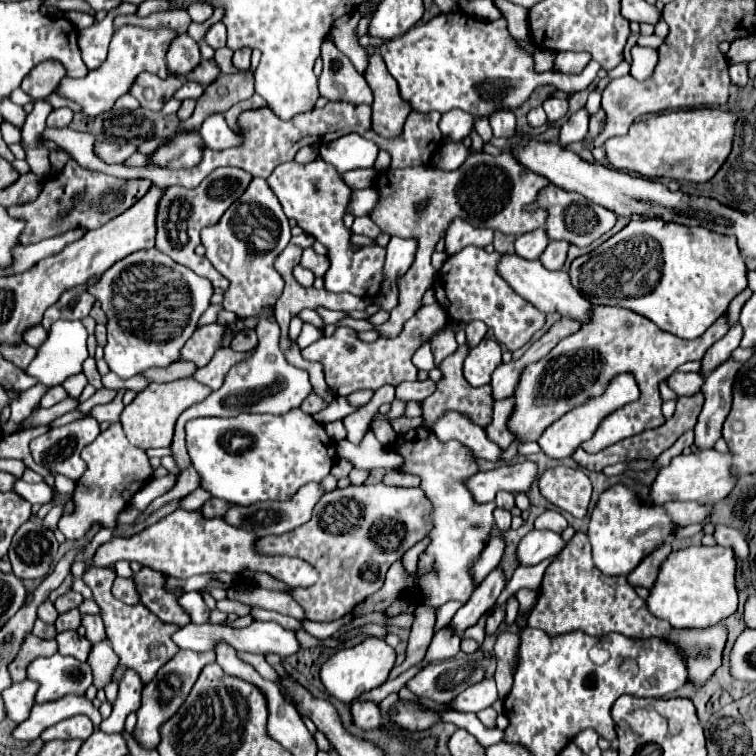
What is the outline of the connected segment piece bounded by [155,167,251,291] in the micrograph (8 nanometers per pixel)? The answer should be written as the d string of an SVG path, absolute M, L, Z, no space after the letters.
M221 167L221 169L215 169L209 177L205 177L205 181L201 181L201 185L195 189L167 187L161 197L159 211L157 211L157 243L155 243L155 247L161 249L163 253L167 253L173 261L193 269L197 275L207 277L213 283L213 287L219 287L225 291L229 287L229 281L225 281L225 277L221 277L221 273L217 273L217 269L213 269L213 265L209 265L207 257L199 257L195 253L195 247L201 243L201 229L215 225L221 219L221 215L229 209L229 205L243 195L249 181L251 181L251 175L245 173L243 169Z

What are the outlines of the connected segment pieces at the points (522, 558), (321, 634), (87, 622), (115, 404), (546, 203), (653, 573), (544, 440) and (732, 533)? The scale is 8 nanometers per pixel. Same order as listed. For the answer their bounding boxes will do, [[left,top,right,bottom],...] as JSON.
[[517,529,565,565],[301,611,355,639],[81,615,105,643],[89,389,125,423],[525,185,615,247],[627,543,671,587],[539,373,639,459],[713,525,749,561]]

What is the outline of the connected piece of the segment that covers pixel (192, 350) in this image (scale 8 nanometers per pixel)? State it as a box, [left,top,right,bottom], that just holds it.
[181,323,225,367]

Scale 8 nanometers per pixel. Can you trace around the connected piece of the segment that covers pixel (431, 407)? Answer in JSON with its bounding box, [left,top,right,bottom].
[423,343,493,427]

